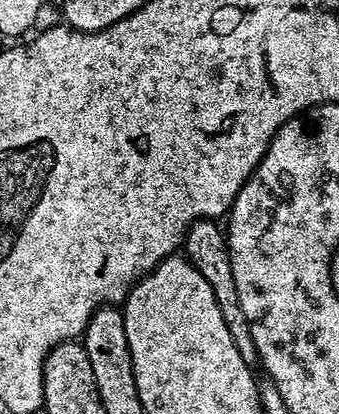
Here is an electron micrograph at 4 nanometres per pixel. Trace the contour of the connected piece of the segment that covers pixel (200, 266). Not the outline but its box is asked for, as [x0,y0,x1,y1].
[183,220,258,367]

